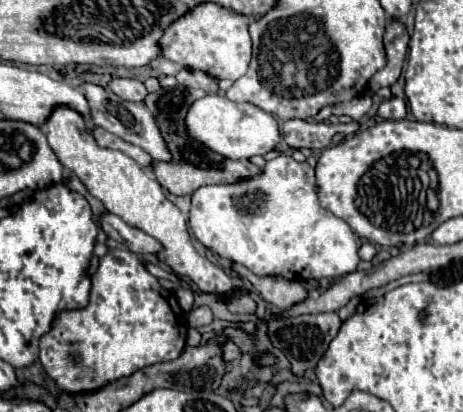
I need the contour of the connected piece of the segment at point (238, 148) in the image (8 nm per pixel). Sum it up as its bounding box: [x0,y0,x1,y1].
[186,94,280,160]

